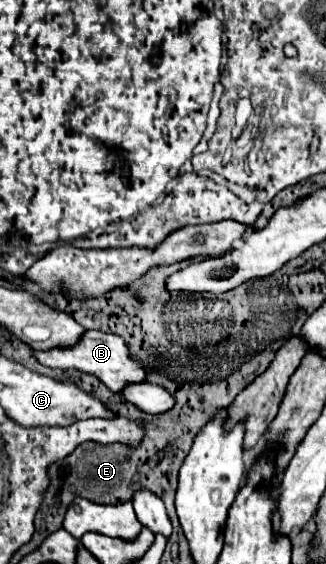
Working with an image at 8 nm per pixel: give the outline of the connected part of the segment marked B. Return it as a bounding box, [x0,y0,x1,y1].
[32,331,146,393]

